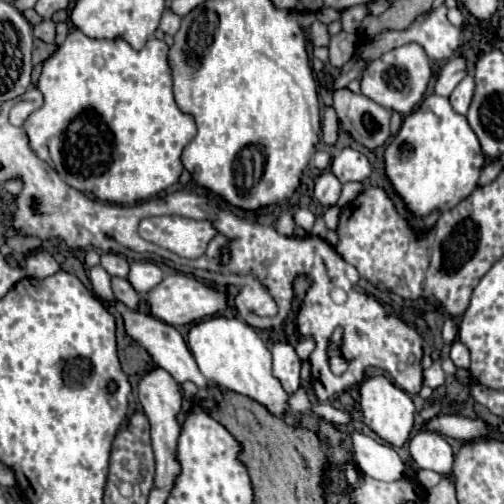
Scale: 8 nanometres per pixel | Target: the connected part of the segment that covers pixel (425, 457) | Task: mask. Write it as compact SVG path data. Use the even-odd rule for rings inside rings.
M419 432L409 440L409 454L417 468L433 470L439 474L451 472L453 450L447 440L439 434Z

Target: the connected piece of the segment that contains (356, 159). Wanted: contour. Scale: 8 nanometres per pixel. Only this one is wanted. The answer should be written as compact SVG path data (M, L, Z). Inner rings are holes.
M343 148L339 154L333 156L331 162L331 172L339 178L341 184L345 182L363 182L371 174L371 166L365 154L353 150L353 148Z

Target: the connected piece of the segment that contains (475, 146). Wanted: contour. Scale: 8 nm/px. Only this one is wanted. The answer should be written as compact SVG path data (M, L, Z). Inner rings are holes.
M437 94L427 96L417 110L405 116L397 136L385 148L385 176L391 182L397 196L403 200L405 208L419 218L425 218L435 210L447 212L455 208L459 202L463 202L477 188L483 164L485 164L485 154L481 152L479 140L475 132L471 132L471 126L467 124L465 116L459 116L451 108L447 98Z

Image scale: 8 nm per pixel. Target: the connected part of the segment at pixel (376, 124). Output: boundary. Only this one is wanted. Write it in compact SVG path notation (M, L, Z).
M349 88L333 90L333 108L341 126L363 146L375 150L383 146L389 132L389 110L373 102L363 94L355 94Z

